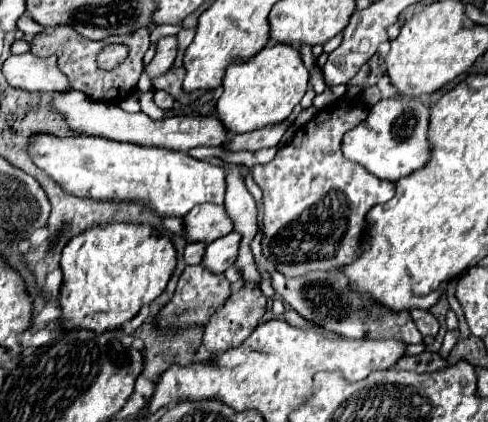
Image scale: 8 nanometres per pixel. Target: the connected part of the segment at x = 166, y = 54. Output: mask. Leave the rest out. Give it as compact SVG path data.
M173 36L161 38L161 40L159 40L157 54L155 54L155 58L153 58L153 64L149 64L149 66L145 68L149 80L165 74L165 72L171 68L173 60L175 60L175 54L177 54L177 38L173 38Z

